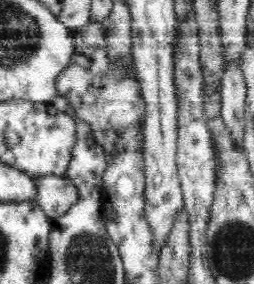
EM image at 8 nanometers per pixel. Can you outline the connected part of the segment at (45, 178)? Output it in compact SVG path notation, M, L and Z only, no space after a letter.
M42 175L34 178L36 187L36 204L55 219L65 215L69 208L79 199L77 186L70 179L58 175Z

